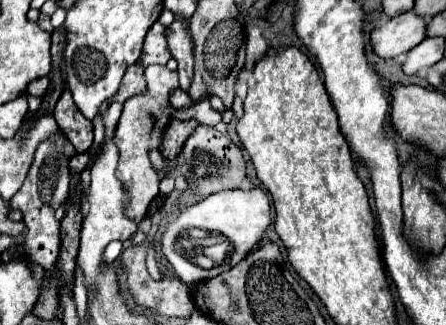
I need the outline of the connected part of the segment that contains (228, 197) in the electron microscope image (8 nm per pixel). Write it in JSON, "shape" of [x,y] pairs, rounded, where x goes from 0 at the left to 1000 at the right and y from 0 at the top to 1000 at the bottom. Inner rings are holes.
{"shape":[[[558,578],[558,585],[500,585],[500,591],[487,591],[487,597],[473,597],[464,603],[460,615],[451,615],[446,628],[410,646],[392,683],[383,683],[370,714],[365,714],[365,732],[361,732],[361,775],[370,782],[370,794],[388,812],[388,831],[392,843],[410,862],[410,868],[451,868],[451,862],[469,862],[469,855],[482,855],[491,849],[500,831],[513,831],[522,818],[531,818],[572,757],[576,745],[585,738],[590,714],[599,708],[608,683],[608,622],[603,622],[603,603],[585,585],[585,578]],[[424,702],[451,702],[451,708],[469,708],[469,714],[496,714],[500,726],[509,726],[509,738],[522,751],[522,775],[518,775],[518,794],[496,812],[496,818],[482,818],[473,831],[460,831],[460,825],[446,825],[437,812],[424,812],[428,825],[410,825],[410,782],[397,775],[392,763],[392,745],[406,732],[406,714],[419,714]]]}

